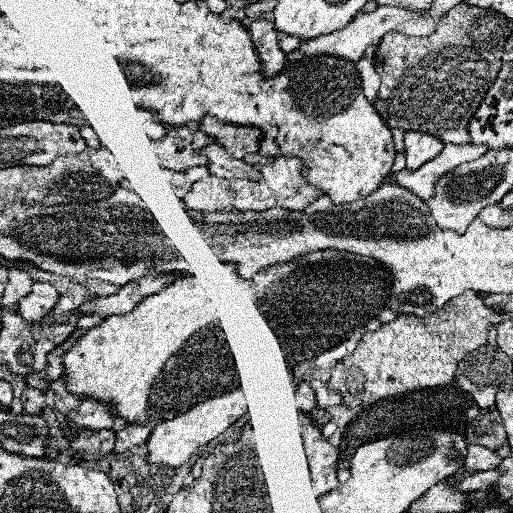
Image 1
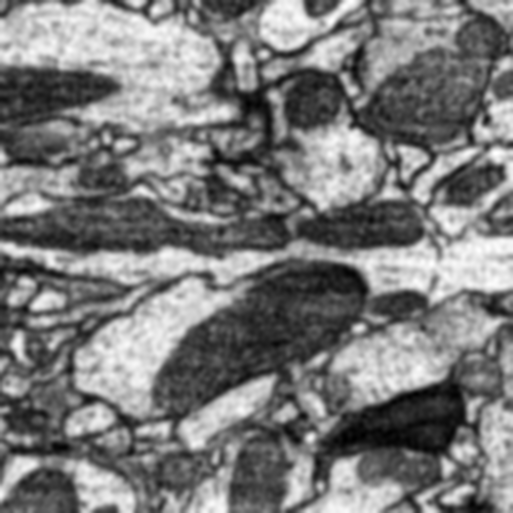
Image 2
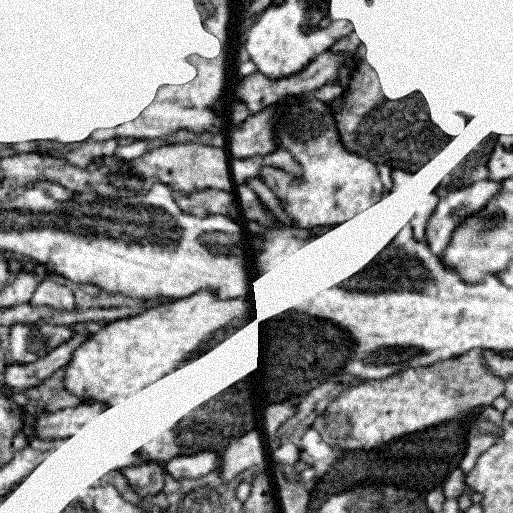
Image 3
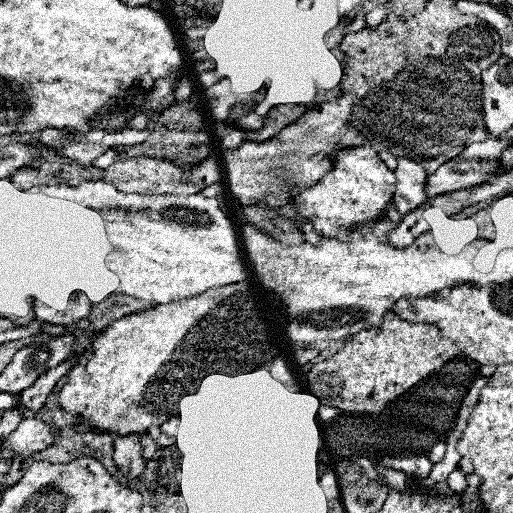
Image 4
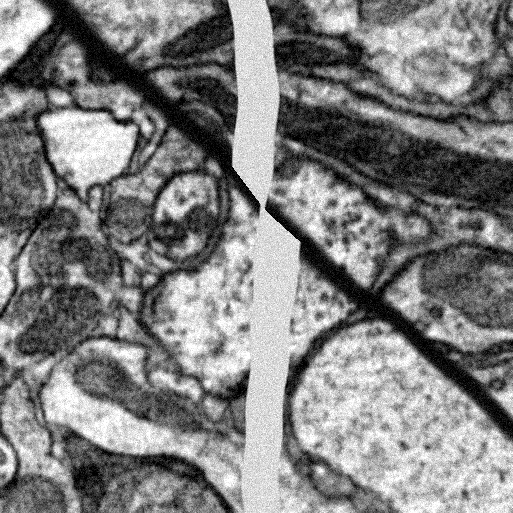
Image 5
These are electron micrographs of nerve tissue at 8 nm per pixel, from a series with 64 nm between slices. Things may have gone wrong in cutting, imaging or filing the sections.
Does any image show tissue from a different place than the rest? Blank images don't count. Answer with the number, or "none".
5

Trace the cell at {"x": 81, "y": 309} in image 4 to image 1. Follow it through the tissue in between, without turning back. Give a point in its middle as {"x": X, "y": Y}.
{"x": 43, "y": 298}

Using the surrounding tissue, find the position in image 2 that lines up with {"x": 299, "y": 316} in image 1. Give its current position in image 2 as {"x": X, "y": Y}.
{"x": 276, "y": 328}

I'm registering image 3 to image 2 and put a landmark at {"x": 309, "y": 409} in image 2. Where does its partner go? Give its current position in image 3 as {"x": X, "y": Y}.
{"x": 307, "y": 447}

